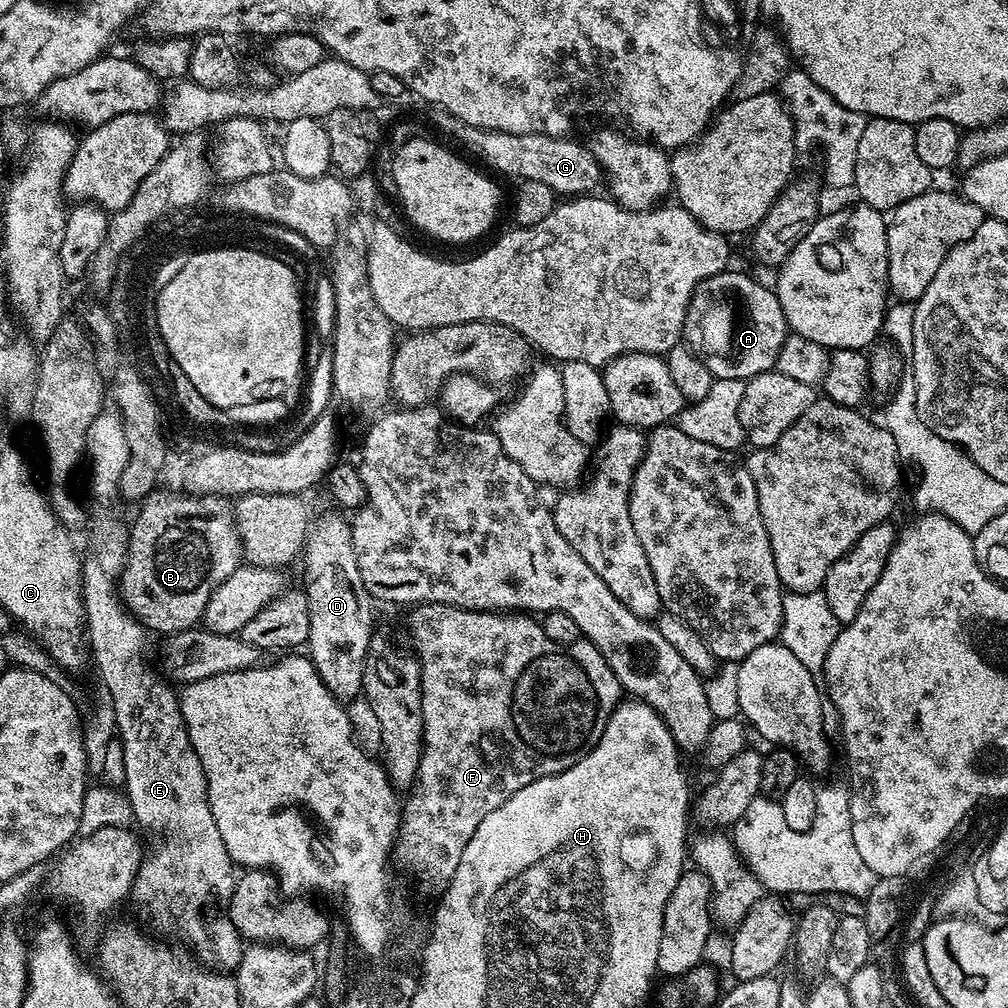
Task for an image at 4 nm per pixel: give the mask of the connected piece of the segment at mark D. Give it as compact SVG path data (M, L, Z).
M336 514L322 517L317 524L315 521L305 541L303 560L304 591L310 607L308 656L332 695L347 700L363 689L365 656L374 631L374 602L358 570L351 523Z

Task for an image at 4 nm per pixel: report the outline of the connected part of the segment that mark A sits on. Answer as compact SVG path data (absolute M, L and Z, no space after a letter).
M732 271L714 274L696 287L686 310L682 336L692 351L707 360L713 377L747 382L758 374L775 369L778 350L782 350L782 342L790 335L790 329L775 291L769 285L767 288L764 284L755 284L744 272Z

